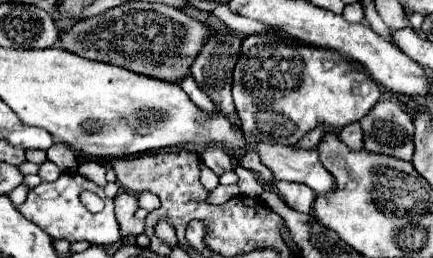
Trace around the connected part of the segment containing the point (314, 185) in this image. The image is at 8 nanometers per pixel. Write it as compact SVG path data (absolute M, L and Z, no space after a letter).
M259 143L255 149L261 157L261 163L273 171L275 179L305 183L319 195L335 191L335 177L323 167L317 149L305 151L265 143Z

